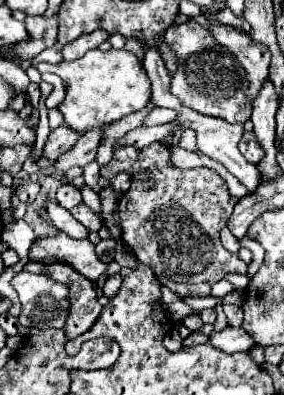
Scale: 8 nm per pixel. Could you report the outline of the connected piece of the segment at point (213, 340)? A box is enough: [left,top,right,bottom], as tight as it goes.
[210,326,254,352]

